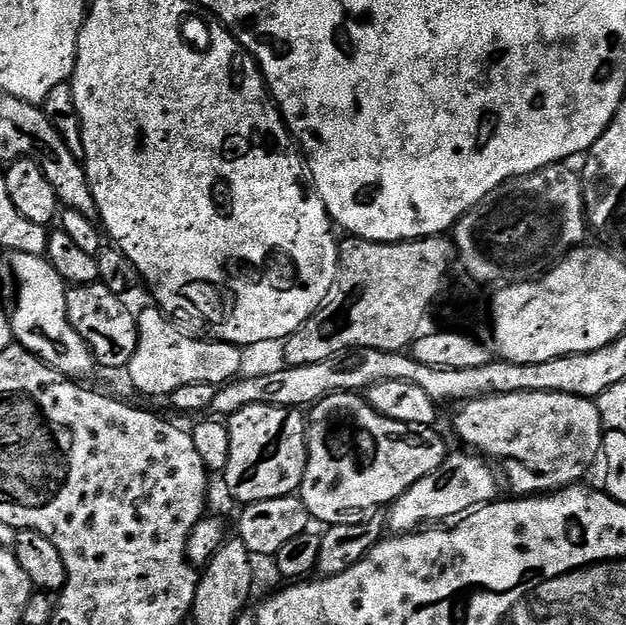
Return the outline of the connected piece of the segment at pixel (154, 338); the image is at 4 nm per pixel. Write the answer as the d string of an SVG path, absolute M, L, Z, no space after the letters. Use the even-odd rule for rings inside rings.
M150 305L138 312L139 336L137 353L127 362L125 374L143 395L170 397L181 385L197 385L197 381L222 385L230 383L243 367L244 348L217 339L196 337L182 326L176 325L158 306Z

